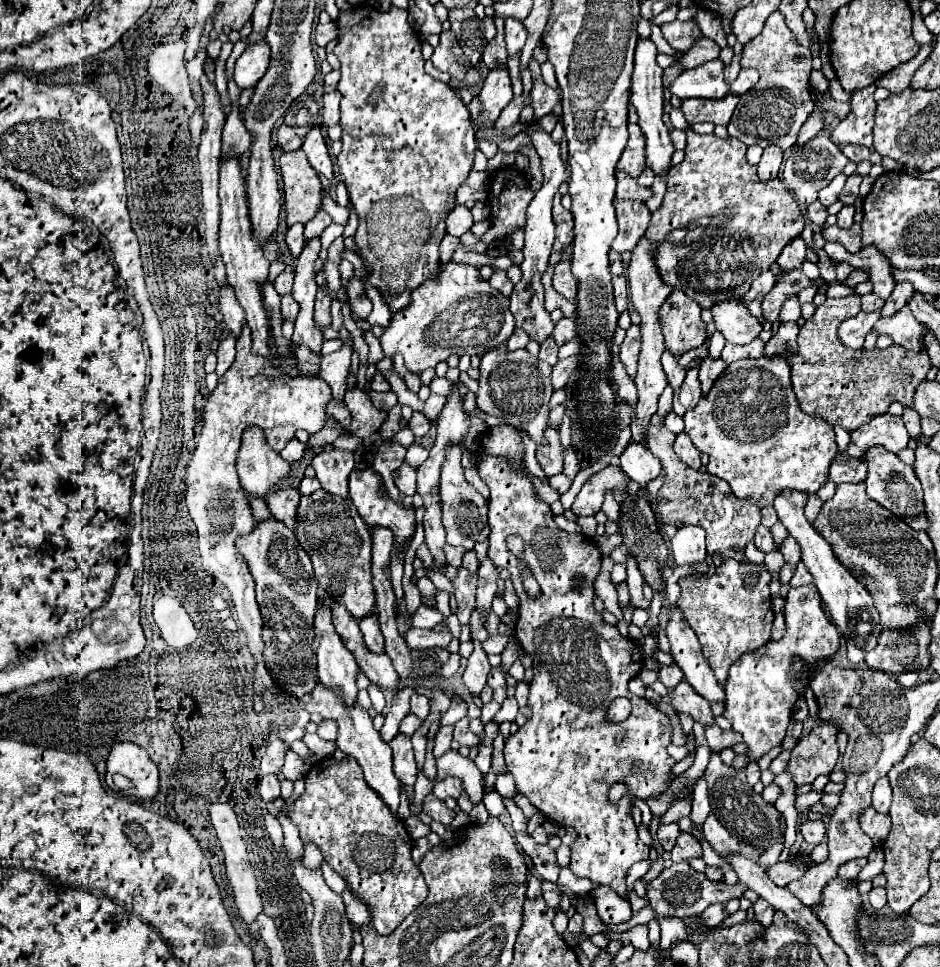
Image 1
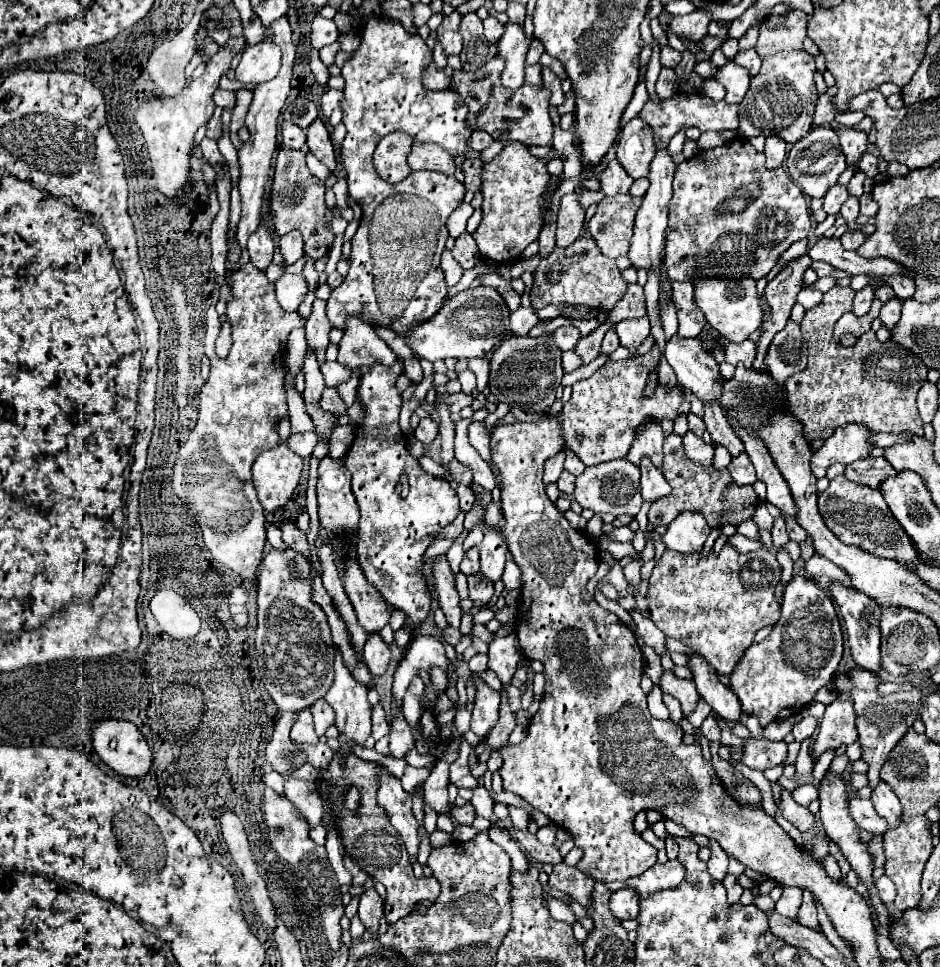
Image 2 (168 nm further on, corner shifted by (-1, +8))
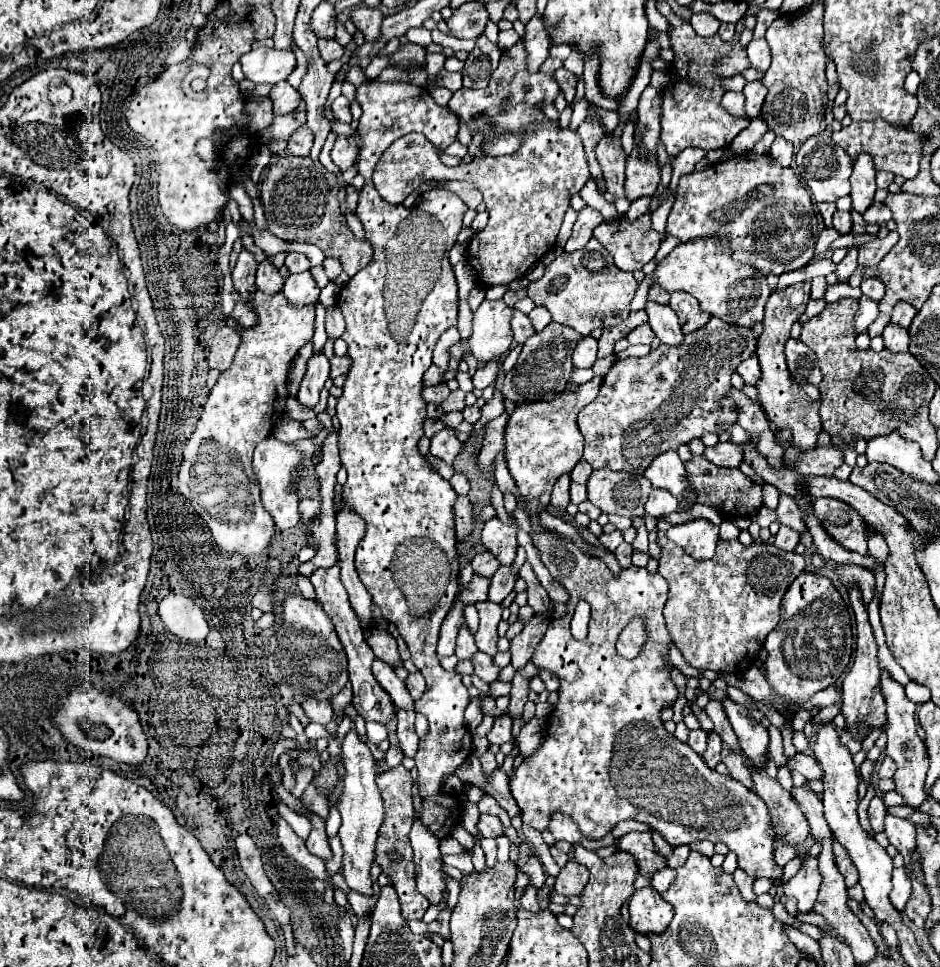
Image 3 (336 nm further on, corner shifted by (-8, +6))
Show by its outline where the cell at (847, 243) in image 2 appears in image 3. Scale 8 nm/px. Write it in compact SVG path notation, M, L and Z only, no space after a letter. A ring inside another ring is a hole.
M889 232L887 238L883 238L883 240L867 242L859 250L859 264L861 266L877 266L881 262L881 258L897 244L897 240L899 240L899 234L897 232Z

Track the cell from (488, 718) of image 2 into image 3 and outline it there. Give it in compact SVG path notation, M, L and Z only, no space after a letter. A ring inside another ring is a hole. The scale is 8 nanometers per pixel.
M505 714L505 716L499 716L497 720L495 720L495 726L493 726L493 730L489 732L489 742L491 744L505 744L505 742L513 742L515 738L513 738L513 734L511 734L511 718Z

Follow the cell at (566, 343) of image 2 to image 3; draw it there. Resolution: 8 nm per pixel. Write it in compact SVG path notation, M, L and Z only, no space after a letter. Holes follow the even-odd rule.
M585 336L575 352L573 352L573 366L575 368L591 368L597 360L597 340L591 336Z

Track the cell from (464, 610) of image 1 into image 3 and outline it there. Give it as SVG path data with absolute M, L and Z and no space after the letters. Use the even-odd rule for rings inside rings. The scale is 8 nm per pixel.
M501 566L493 576L491 576L491 588L489 588L489 600L495 604L501 604L503 598L513 592L515 582L517 582L517 574L513 572L513 566Z

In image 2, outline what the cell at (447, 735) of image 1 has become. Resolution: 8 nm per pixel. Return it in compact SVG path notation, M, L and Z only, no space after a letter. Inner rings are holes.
M408 765L404 776L401 778L401 784L404 790L407 792L412 792L414 787L419 783L425 782L428 776L430 775L430 768L415 768Z

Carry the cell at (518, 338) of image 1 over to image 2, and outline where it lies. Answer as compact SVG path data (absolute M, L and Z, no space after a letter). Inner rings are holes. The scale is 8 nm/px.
M518 308L516 312L512 312L510 316L510 328L514 336L526 336L530 332L532 326L536 326L540 322L540 318L536 316L536 312L532 308Z

